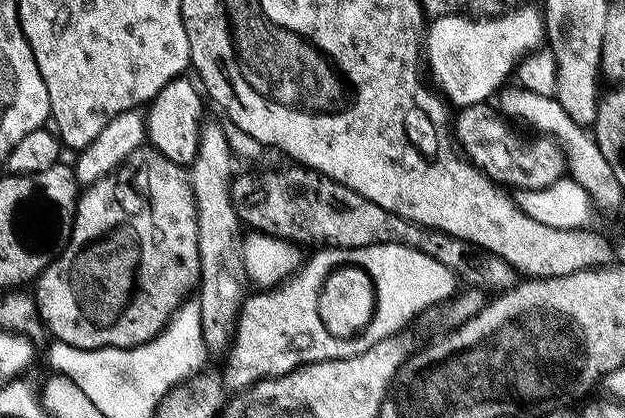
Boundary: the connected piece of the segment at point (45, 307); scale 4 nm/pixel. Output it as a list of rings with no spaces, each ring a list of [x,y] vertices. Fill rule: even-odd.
[[[144,147],[133,151],[133,155],[126,157],[112,173],[106,173],[101,179],[86,186],[79,194],[79,201],[75,204],[75,222],[69,243],[57,261],[49,263],[45,271],[39,274],[33,282],[33,296],[35,312],[48,334],[61,343],[71,344],[83,349],[99,348],[133,348],[135,345],[145,344],[153,340],[169,324],[172,315],[187,298],[196,292],[199,283],[198,259],[198,225],[195,218],[194,193],[188,177],[188,170],[184,166],[165,159],[157,150]]]

